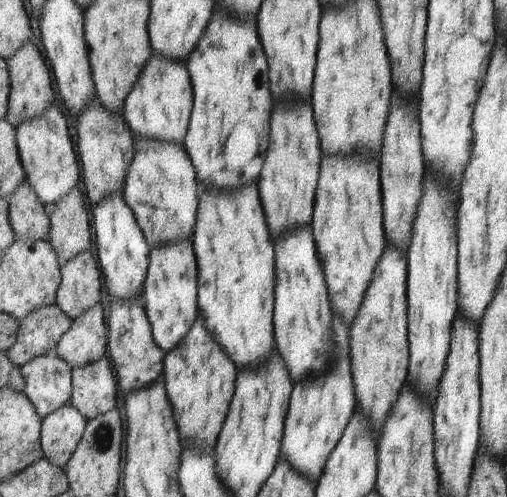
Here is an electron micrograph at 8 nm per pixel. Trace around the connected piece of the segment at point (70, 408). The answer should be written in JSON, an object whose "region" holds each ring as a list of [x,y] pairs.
{"region":[[[70,402],[43,419],[41,445],[44,458],[65,469],[89,420]]]}

